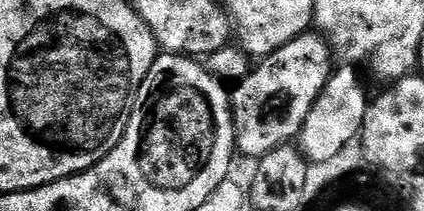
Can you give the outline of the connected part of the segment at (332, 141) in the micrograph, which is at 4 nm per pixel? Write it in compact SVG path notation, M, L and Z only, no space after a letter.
M341 65L334 70L327 81L323 93L315 101L311 113L307 113L307 121L299 136L301 154L310 164L325 162L336 157L348 142L356 140L361 133L361 126L367 117L367 109L371 102L371 94L361 80L362 72L353 65Z

